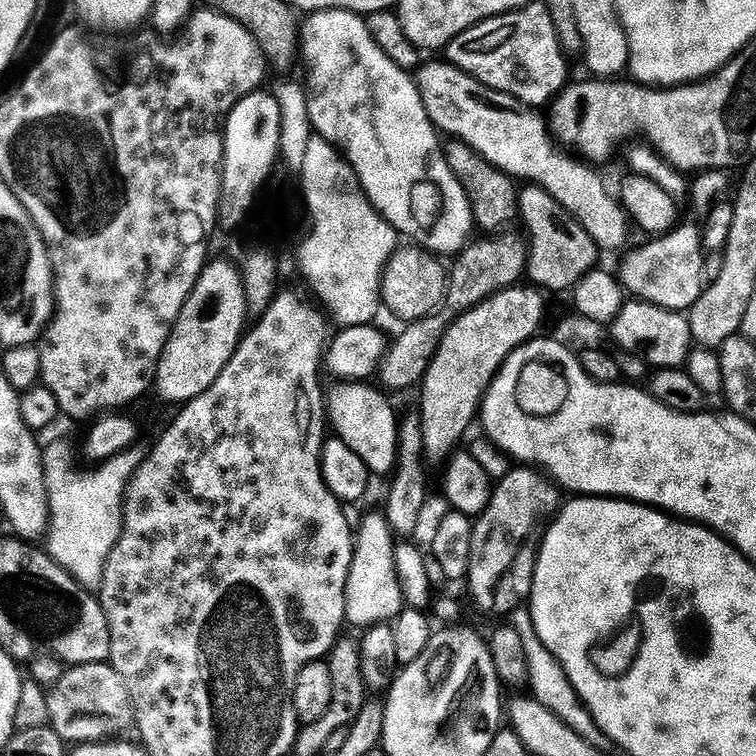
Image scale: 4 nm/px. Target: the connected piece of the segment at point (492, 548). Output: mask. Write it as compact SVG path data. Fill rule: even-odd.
M516 466L513 472L508 472L501 480L495 481L492 497L486 510L480 516L475 517L472 525L473 542L470 545L466 585L468 584L468 596L476 603L478 611L492 612L495 610L496 591L500 588L500 580L504 584L531 585L532 573L536 570L538 537L545 525L555 517L561 507L560 495L562 495L561 489L543 471L532 466Z

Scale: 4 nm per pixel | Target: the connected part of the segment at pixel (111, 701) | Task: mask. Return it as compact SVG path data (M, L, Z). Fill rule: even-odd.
M73 664L65 667L61 680L47 693L48 724L69 745L95 744L119 737L134 724L132 703L112 665Z

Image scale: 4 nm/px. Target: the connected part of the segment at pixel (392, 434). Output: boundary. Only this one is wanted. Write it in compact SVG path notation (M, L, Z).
M336 382L328 392L326 420L332 423L335 435L367 466L373 477L387 477L395 469L396 454L400 446L400 425L392 404L379 387L371 388L368 382Z

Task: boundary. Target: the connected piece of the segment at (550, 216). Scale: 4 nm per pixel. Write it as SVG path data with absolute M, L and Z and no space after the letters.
M529 183L519 189L518 216L521 221L524 219L528 247L526 276L535 287L548 294L568 294L587 272L597 267L598 249L590 234L539 184Z

